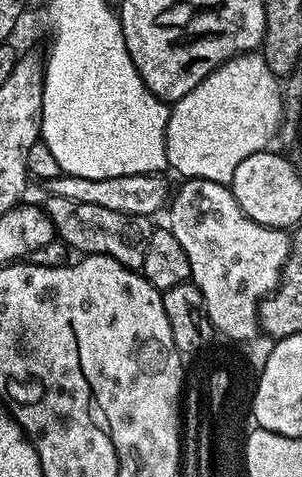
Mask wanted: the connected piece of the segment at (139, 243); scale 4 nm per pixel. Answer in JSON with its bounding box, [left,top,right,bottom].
[45,196,153,271]

